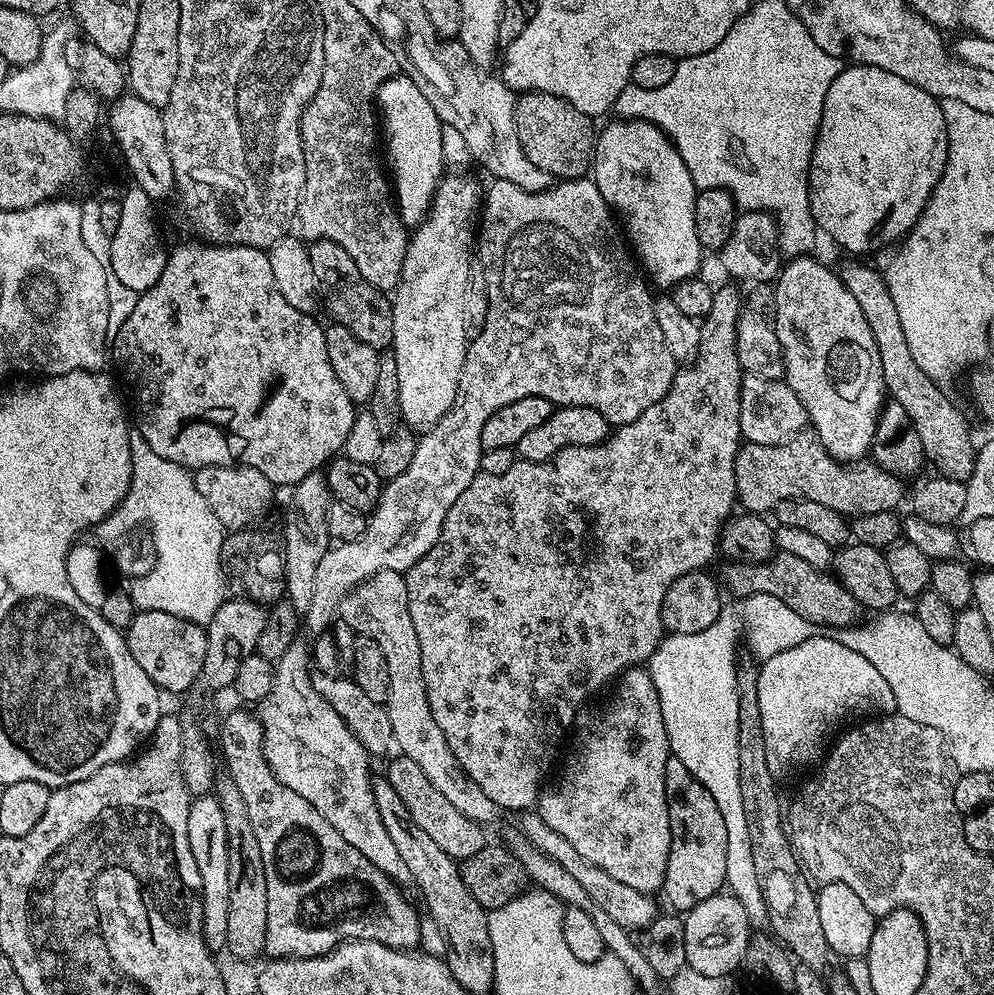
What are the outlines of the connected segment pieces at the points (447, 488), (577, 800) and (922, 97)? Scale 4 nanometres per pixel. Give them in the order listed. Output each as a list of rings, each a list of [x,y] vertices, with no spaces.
[[[590,178],[561,180],[553,183],[551,188],[544,188],[540,192],[527,192],[514,186],[514,182],[506,182],[505,180],[493,179],[491,183],[492,185],[489,188],[487,185],[486,191],[483,193],[482,215],[478,221],[478,264],[484,270],[483,287],[488,294],[486,322],[484,329],[477,336],[471,337],[466,350],[466,362],[462,366],[462,378],[458,382],[458,394],[454,398],[450,410],[446,410],[446,414],[442,414],[440,421],[429,432],[423,433],[417,439],[414,459],[411,460],[410,466],[406,466],[406,470],[402,470],[402,474],[398,474],[398,478],[389,480],[383,485],[380,501],[368,516],[368,525],[364,533],[354,542],[337,543],[335,546],[329,547],[328,553],[322,557],[322,562],[318,562],[310,610],[306,610],[302,614],[302,628],[304,632],[309,632],[309,637],[321,636],[323,632],[329,631],[337,623],[341,602],[346,598],[346,594],[353,592],[362,582],[366,582],[379,572],[407,573],[408,569],[418,563],[437,544],[438,534],[442,530],[442,522],[446,522],[446,514],[450,514],[450,506],[454,506],[454,502],[458,502],[458,494],[462,494],[462,490],[466,490],[466,486],[470,486],[470,482],[474,482],[474,478],[480,472],[480,458],[481,453],[484,452],[482,426],[486,426],[486,421],[489,420],[490,414],[494,414],[494,410],[502,410],[502,406],[510,406],[510,402],[518,402],[518,398],[537,396],[538,398],[546,398],[554,406],[573,404],[574,406],[593,408],[608,420],[609,425],[619,426],[634,422],[634,418],[638,418],[638,414],[642,414],[642,410],[650,410],[650,406],[654,406],[654,402],[661,400],[672,389],[672,379],[676,377],[678,365],[670,354],[670,346],[666,346],[666,338],[662,338],[662,330],[658,330],[654,296],[648,293],[649,285],[646,283],[645,277],[638,271],[637,265],[626,247],[625,237],[614,219],[614,213],[602,198],[596,183]]]
[[[637,666],[628,669],[619,677],[615,688],[616,693],[609,698],[608,705],[601,712],[592,712],[589,716],[584,714],[579,717],[574,728],[574,736],[576,732],[580,741],[577,742],[576,749],[573,750],[572,757],[569,758],[568,765],[565,766],[564,773],[560,776],[560,781],[553,788],[545,787],[541,791],[538,797],[538,815],[542,818],[542,822],[546,822],[546,826],[550,826],[550,830],[554,830],[554,834],[562,834],[562,838],[566,838],[566,842],[570,842],[570,846],[574,846],[574,850],[578,850],[578,854],[582,854],[582,858],[586,858],[586,862],[594,862],[594,866],[606,870],[606,874],[610,874],[610,878],[618,878],[618,882],[623,882],[634,890],[656,894],[664,887],[666,862],[670,858],[670,842],[672,841],[670,838],[670,814],[666,802],[666,782],[664,781],[664,763],[670,755],[666,726],[662,722],[660,700],[657,698],[656,687],[647,667]]]
[[[844,66],[838,78],[830,82],[808,171],[808,201],[817,229],[841,244],[848,251],[845,253],[864,254],[860,252],[895,245],[918,222],[934,186],[942,178],[948,157],[946,118],[940,105],[937,97],[926,94],[914,82],[906,82],[906,78],[878,66]]]

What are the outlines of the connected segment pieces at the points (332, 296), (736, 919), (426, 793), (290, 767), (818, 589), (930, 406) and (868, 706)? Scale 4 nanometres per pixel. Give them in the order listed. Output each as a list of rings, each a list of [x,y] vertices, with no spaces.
[[[313,240],[308,244],[310,263],[314,270],[314,278],[318,278],[323,307],[328,307],[331,319],[335,323],[346,326],[354,338],[366,342],[366,346],[374,346],[377,350],[388,350],[392,346],[394,334],[394,318],[392,317],[392,300],[383,292],[379,292],[354,266],[354,258],[338,246],[338,242],[329,240]]]
[[[717,894],[706,898],[706,902],[698,902],[683,917],[684,933],[686,934],[686,965],[691,971],[704,974],[709,978],[731,977],[731,972],[741,967],[744,954],[748,949],[748,942],[754,935],[754,929],[748,923],[746,910],[742,902],[731,894]]]
[[[399,754],[393,756],[393,760],[388,764],[386,779],[390,782],[390,786],[394,786],[394,791],[402,797],[402,803],[406,805],[406,810],[410,810],[410,818],[414,818],[417,826],[439,848],[446,850],[446,854],[450,854],[452,860],[463,862],[466,858],[474,858],[474,854],[478,854],[478,850],[486,847],[485,829],[475,820],[466,818],[466,814],[462,814],[462,810],[453,806],[434,787],[430,778],[426,778],[425,772],[416,763],[410,762],[410,758]]]
[[[297,638],[286,650],[286,654],[275,661],[275,666],[274,687],[258,705],[260,725],[264,731],[264,757],[270,770],[276,775],[278,782],[282,782],[282,786],[302,794],[302,798],[306,798],[306,802],[310,802],[310,806],[314,806],[314,810],[318,810],[318,814],[322,814],[322,818],[326,818],[326,822],[330,822],[330,826],[334,826],[334,830],[338,830],[342,838],[346,838],[346,842],[350,842],[350,846],[354,846],[354,850],[362,854],[362,858],[370,858],[370,862],[374,862],[378,870],[385,872],[397,884],[407,885],[409,878],[406,862],[402,862],[390,834],[386,834],[382,814],[378,814],[378,806],[374,802],[374,776],[373,773],[368,773],[370,755],[334,707],[314,688],[309,645]]]
[[[777,551],[770,559],[761,564],[732,562],[727,566],[729,568],[724,572],[724,580],[722,576],[722,584],[727,591],[729,588],[737,598],[753,596],[754,594],[770,594],[770,598],[778,598],[778,602],[786,602],[786,606],[790,606],[790,610],[794,610],[794,614],[806,618],[806,622],[810,622],[813,626],[822,624],[826,627],[823,629],[826,630],[851,628],[859,621],[856,619],[862,615],[862,609],[854,598],[854,594],[847,592],[839,579],[830,575],[827,571],[810,566],[810,562],[802,562],[802,558],[794,558],[794,554]]]
[[[844,258],[838,267],[840,281],[854,294],[858,306],[862,306],[862,314],[866,314],[866,322],[870,322],[870,334],[874,334],[874,346],[878,346],[878,362],[882,362],[882,378],[884,379],[884,391],[894,401],[900,404],[913,420],[914,429],[918,432],[919,441],[922,442],[922,450],[927,463],[936,467],[935,471],[941,476],[949,476],[955,480],[967,481],[976,465],[977,449],[972,448],[972,432],[968,429],[968,420],[964,412],[947,396],[945,389],[914,362],[914,354],[910,354],[910,345],[906,343],[906,333],[902,331],[902,322],[898,322],[898,310],[894,307],[894,298],[890,298],[890,290],[884,281],[884,272],[881,269],[871,268],[863,264],[860,258]]]
[[[819,634],[807,636],[802,642],[798,642],[798,646],[790,646],[790,650],[782,650],[782,654],[767,657],[759,665],[758,707],[762,713],[762,738],[766,738],[768,747],[766,766],[770,766],[772,773],[782,778],[788,771],[802,771],[808,763],[815,765],[817,760],[814,754],[818,755],[818,758],[825,755],[830,739],[828,740],[824,732],[839,733],[842,726],[869,714],[896,712],[894,690],[890,690],[886,678],[878,674],[878,669],[869,660],[862,658],[862,654],[850,650],[850,646],[846,646],[843,640],[835,635],[822,635],[826,636]]]

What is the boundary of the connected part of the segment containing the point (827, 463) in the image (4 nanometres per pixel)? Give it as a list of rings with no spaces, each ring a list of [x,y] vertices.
[[[805,430],[800,433],[798,442],[787,444],[775,444],[774,446],[758,446],[757,444],[745,443],[739,454],[736,456],[736,465],[734,466],[734,478],[736,479],[736,495],[741,505],[745,504],[747,511],[752,514],[768,514],[775,509],[778,502],[782,502],[786,498],[810,498],[810,502],[818,502],[822,506],[830,506],[830,510],[838,510],[845,518],[855,518],[865,516],[866,514],[882,514],[899,509],[899,504],[906,500],[906,492],[904,496],[905,481],[894,473],[888,472],[875,462],[841,462],[835,460],[832,455],[822,446],[822,442],[816,437],[815,432]]]

